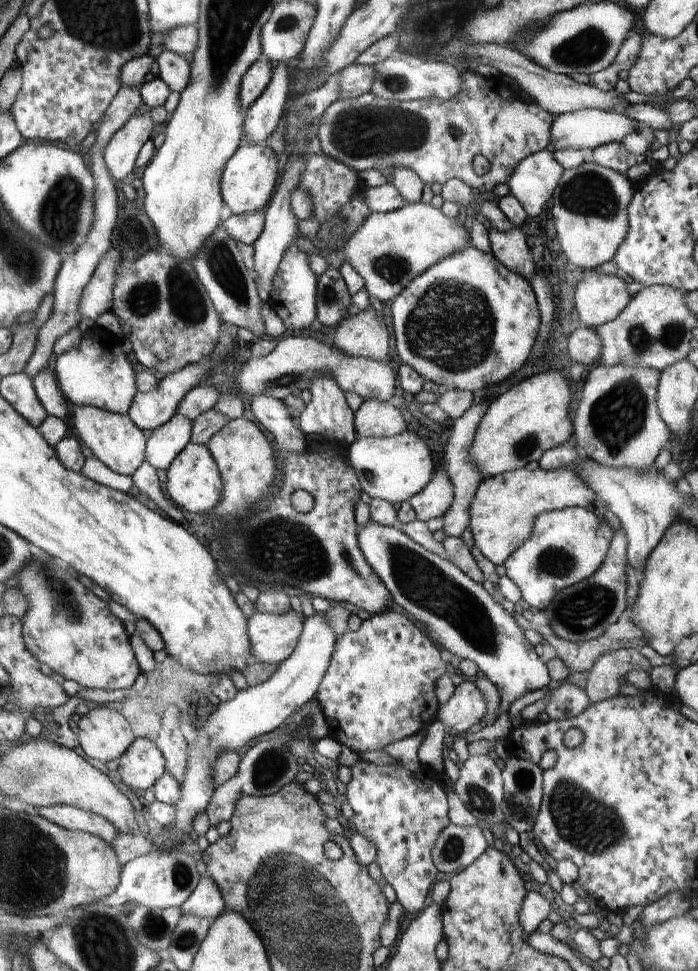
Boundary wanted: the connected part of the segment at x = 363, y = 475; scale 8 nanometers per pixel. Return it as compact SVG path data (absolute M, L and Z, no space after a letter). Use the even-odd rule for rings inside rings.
M407 428L396 436L357 438L345 452L352 468L356 470L363 492L370 498L382 499L392 504L406 502L422 492L439 465L425 439Z

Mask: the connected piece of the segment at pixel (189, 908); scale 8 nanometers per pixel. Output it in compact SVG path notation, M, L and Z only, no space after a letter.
M206 874L198 881L197 888L181 906L182 915L214 920L225 908L224 896L210 876Z

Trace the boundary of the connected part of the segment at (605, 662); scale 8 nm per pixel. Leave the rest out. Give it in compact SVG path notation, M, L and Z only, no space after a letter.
M630 647L620 648L602 656L590 670L585 686L585 693L591 703L597 703L612 695L618 695L620 678L634 669L644 669L650 674L653 667L650 661L643 657L639 650Z

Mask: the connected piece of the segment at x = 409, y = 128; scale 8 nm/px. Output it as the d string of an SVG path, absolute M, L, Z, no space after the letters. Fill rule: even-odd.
M468 69L461 73L462 88L453 99L440 102L434 99L391 101L378 98L372 91L360 96L335 100L322 113L318 138L325 155L344 163L355 171L386 170L404 167L418 174L423 184L443 184L451 178L463 180L479 192L492 192L494 186L508 182L512 171L527 156L543 151L551 144L553 114L536 103L528 102L510 92L506 82L496 82L495 73ZM482 154L490 162L491 170L480 176L472 167L474 156Z

